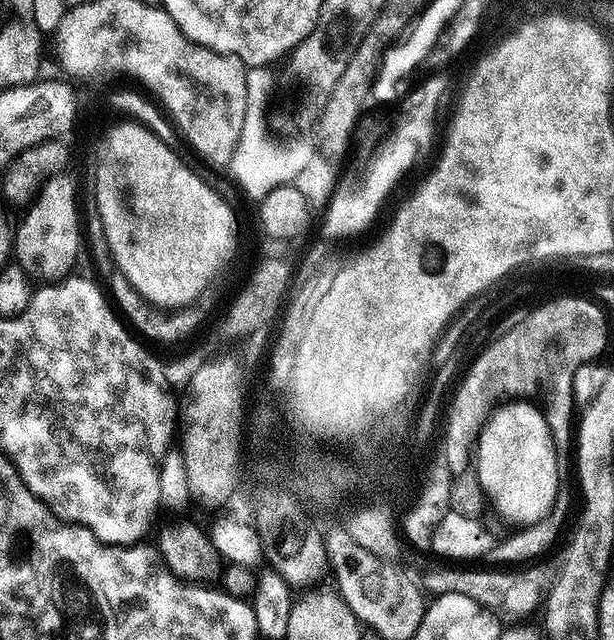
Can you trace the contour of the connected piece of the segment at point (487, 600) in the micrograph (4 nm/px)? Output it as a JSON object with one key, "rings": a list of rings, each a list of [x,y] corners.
{"rings":[[[557,563],[532,564],[519,567],[517,570],[478,568],[482,566],[434,568],[423,578],[422,582],[420,581],[420,584],[431,597],[464,594],[464,598],[472,598],[472,602],[480,602],[480,606],[484,606],[503,622],[522,622],[530,618],[526,616],[532,615],[537,608],[543,607],[546,597],[550,595],[550,587],[558,578],[559,565]]]}

